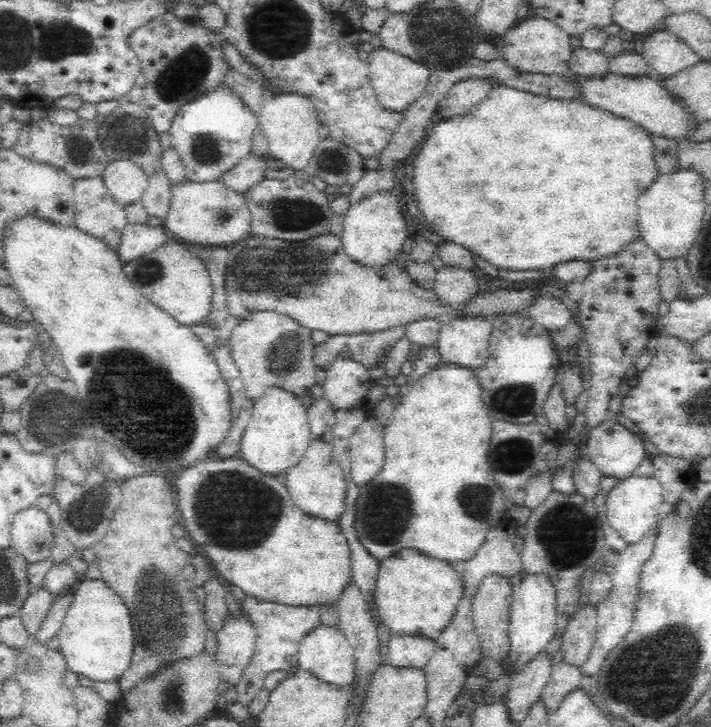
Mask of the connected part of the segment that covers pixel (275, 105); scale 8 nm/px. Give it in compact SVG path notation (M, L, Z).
M282 94L264 99L259 108L259 128L266 137L269 157L281 160L286 166L302 169L311 159L316 143L320 140L320 121L313 104L296 94Z

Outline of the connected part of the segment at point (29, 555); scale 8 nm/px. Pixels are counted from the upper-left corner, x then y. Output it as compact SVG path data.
M36 505L18 510L7 534L11 545L30 562L50 555L54 534L48 515Z

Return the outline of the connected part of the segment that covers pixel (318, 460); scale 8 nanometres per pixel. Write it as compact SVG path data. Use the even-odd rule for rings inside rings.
M321 438L310 440L300 462L288 470L283 481L292 497L292 502L312 518L338 523L344 512L348 510L346 505L348 482L333 457L331 443L322 441Z

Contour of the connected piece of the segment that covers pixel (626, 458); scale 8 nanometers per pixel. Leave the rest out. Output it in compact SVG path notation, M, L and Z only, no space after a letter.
M612 414L590 430L589 461L604 476L623 479L641 463L645 452L639 435L632 433Z

